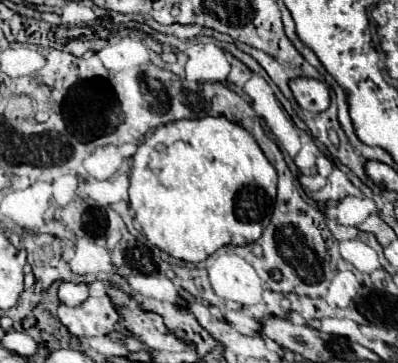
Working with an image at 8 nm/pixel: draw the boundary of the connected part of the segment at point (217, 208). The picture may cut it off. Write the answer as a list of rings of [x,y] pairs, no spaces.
[[[223,115],[179,119],[159,127],[147,137],[131,159],[129,201],[147,241],[175,259],[201,263],[223,245],[247,245],[261,237],[271,219],[277,197],[277,171],[267,161],[257,141],[241,125]]]

